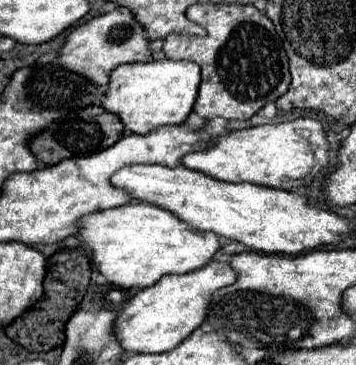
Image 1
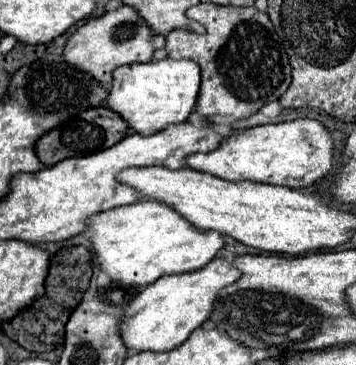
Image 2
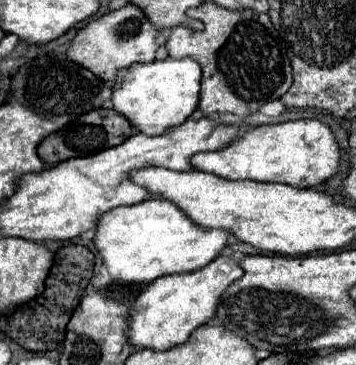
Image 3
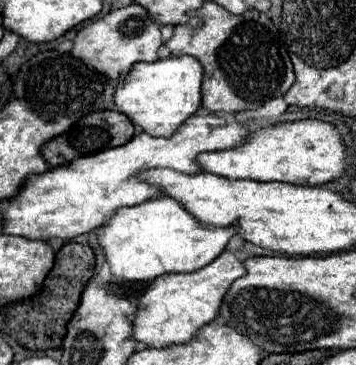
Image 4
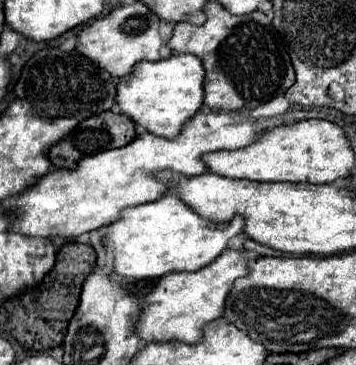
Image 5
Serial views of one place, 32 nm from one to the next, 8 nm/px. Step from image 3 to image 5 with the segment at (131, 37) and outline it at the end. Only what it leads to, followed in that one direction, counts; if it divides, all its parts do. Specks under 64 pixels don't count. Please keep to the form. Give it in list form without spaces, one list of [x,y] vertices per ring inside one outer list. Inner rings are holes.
[[[134,2],[130,6],[118,6],[104,18],[94,20],[90,26],[82,28],[78,34],[78,46],[76,50],[82,56],[90,56],[90,60],[96,60],[102,68],[108,68],[112,76],[126,76],[132,72],[136,62],[160,60],[160,48],[164,46],[162,36],[158,32],[160,18],[142,2]]]

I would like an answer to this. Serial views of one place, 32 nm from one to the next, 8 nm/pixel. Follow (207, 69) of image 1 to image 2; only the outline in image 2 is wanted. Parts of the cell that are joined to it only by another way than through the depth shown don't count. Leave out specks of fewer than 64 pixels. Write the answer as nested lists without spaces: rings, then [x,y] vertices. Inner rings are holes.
[[[200,2],[186,12],[192,20],[204,24],[206,32],[172,30],[166,36],[166,52],[170,58],[190,58],[202,68],[202,88],[196,110],[210,118],[214,114],[248,118],[264,104],[278,100],[290,86],[290,62],[280,36],[270,18],[254,8],[224,8],[212,2]]]

